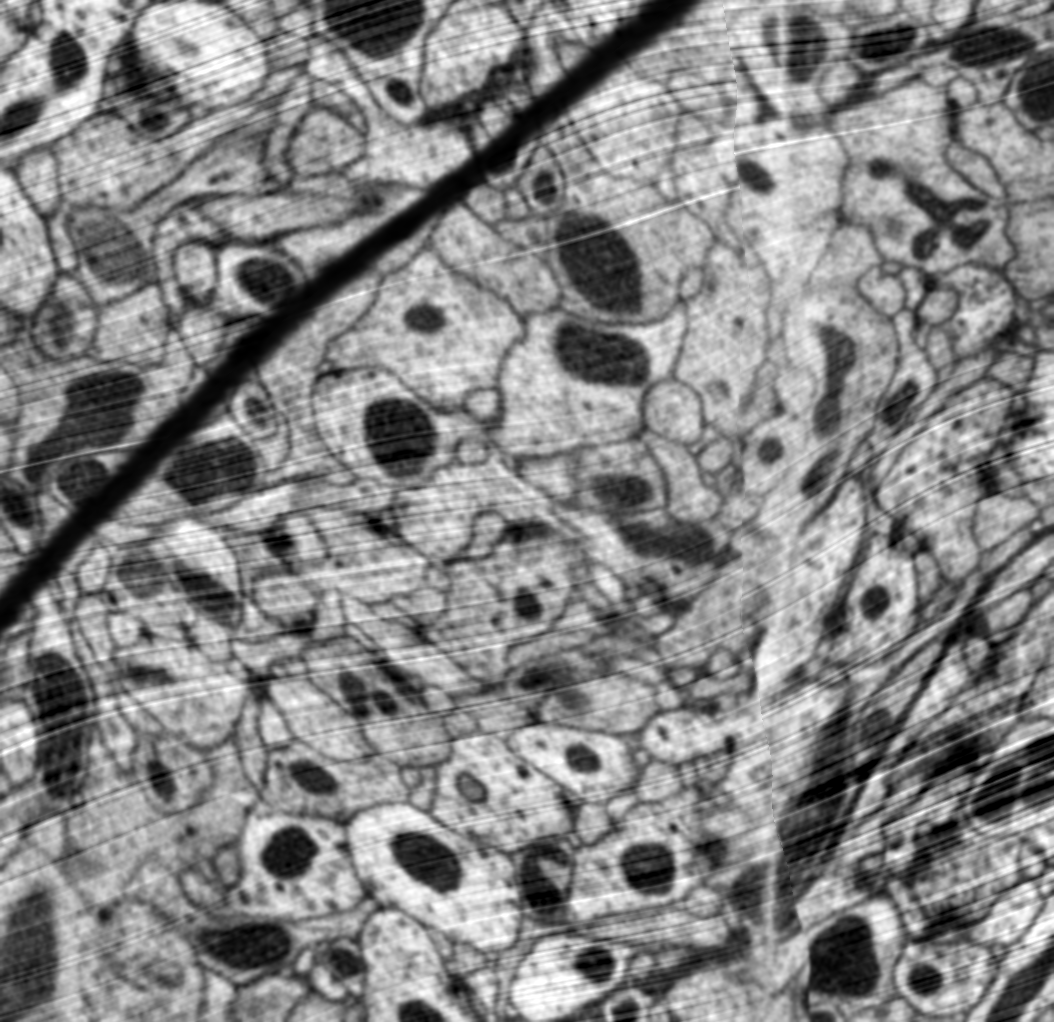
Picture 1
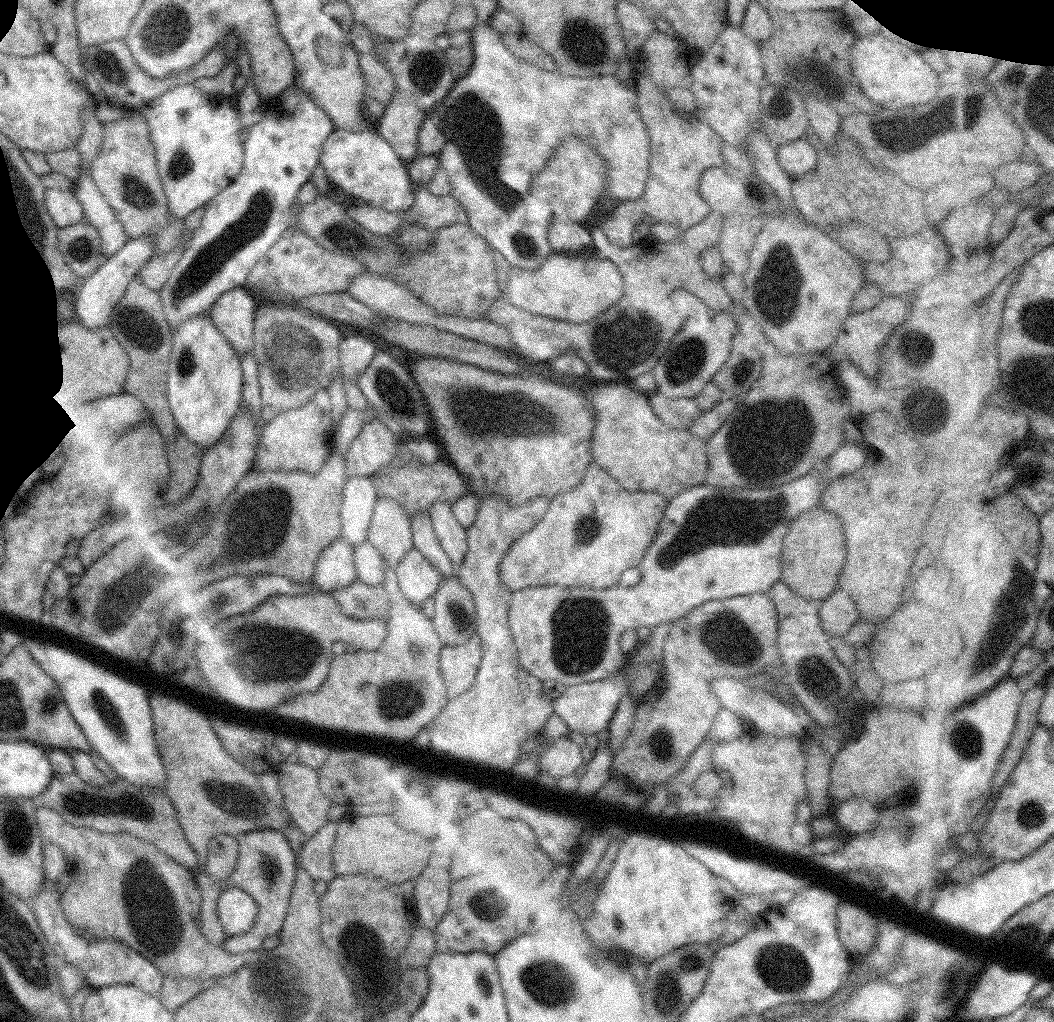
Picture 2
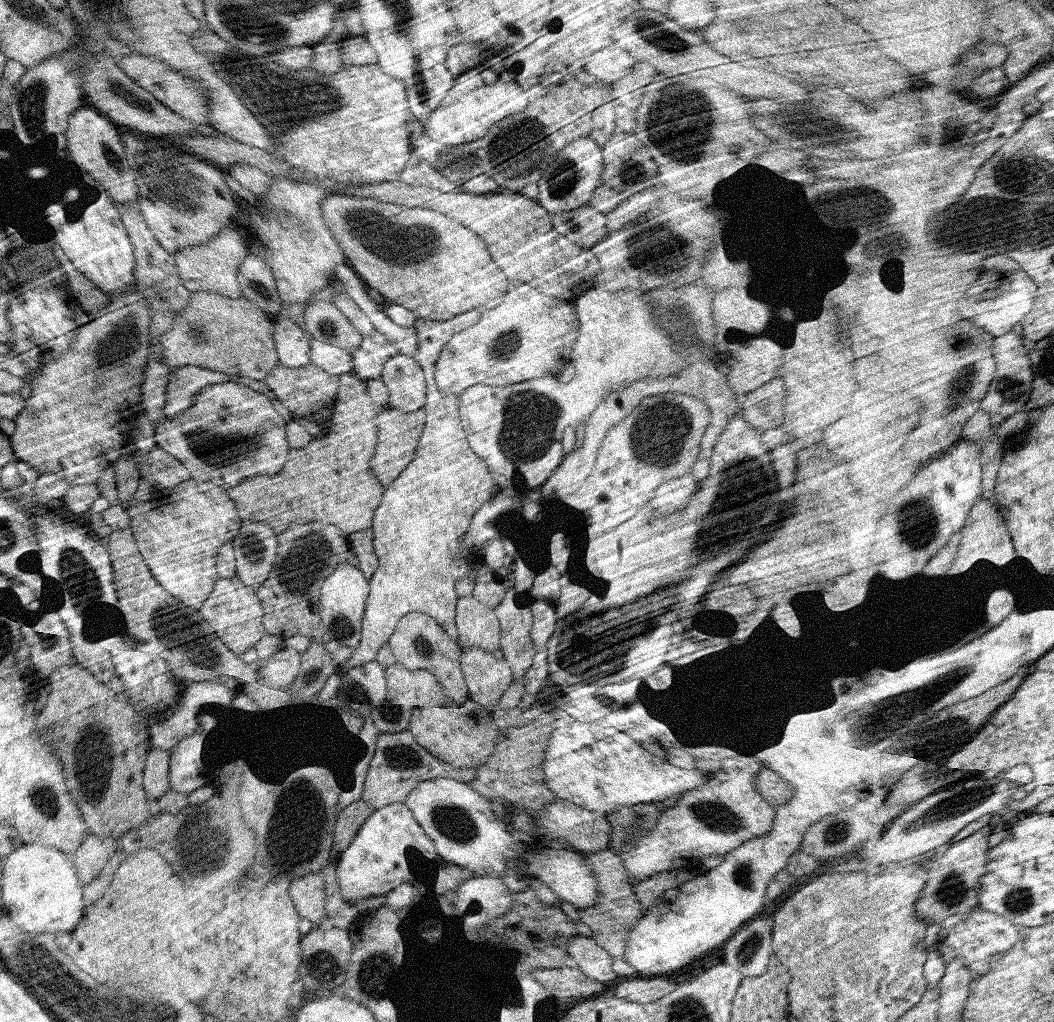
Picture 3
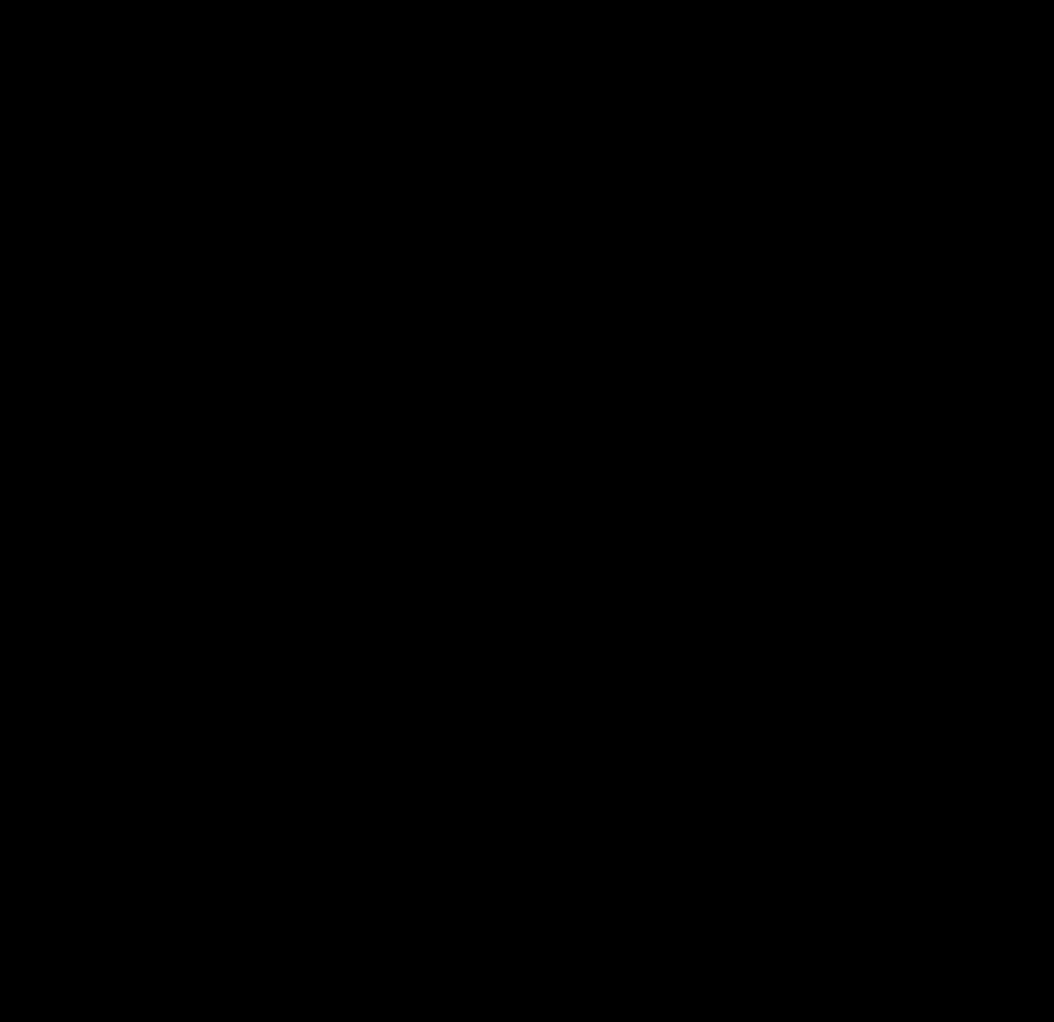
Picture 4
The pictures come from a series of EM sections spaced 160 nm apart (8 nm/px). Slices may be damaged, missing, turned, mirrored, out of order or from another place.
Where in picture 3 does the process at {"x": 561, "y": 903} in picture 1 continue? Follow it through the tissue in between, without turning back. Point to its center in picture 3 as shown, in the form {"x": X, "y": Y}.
{"x": 635, "y": 820}

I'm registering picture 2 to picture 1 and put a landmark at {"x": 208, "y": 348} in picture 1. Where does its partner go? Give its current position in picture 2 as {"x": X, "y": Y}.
{"x": 361, "y": 458}

